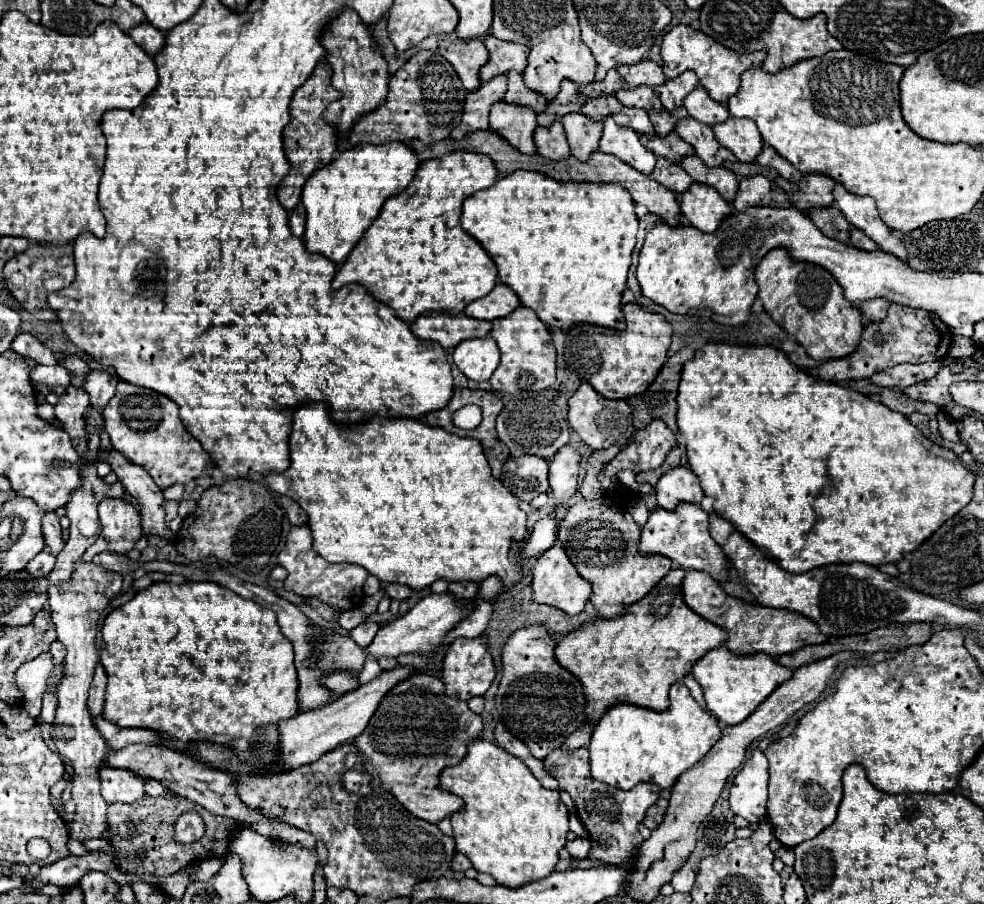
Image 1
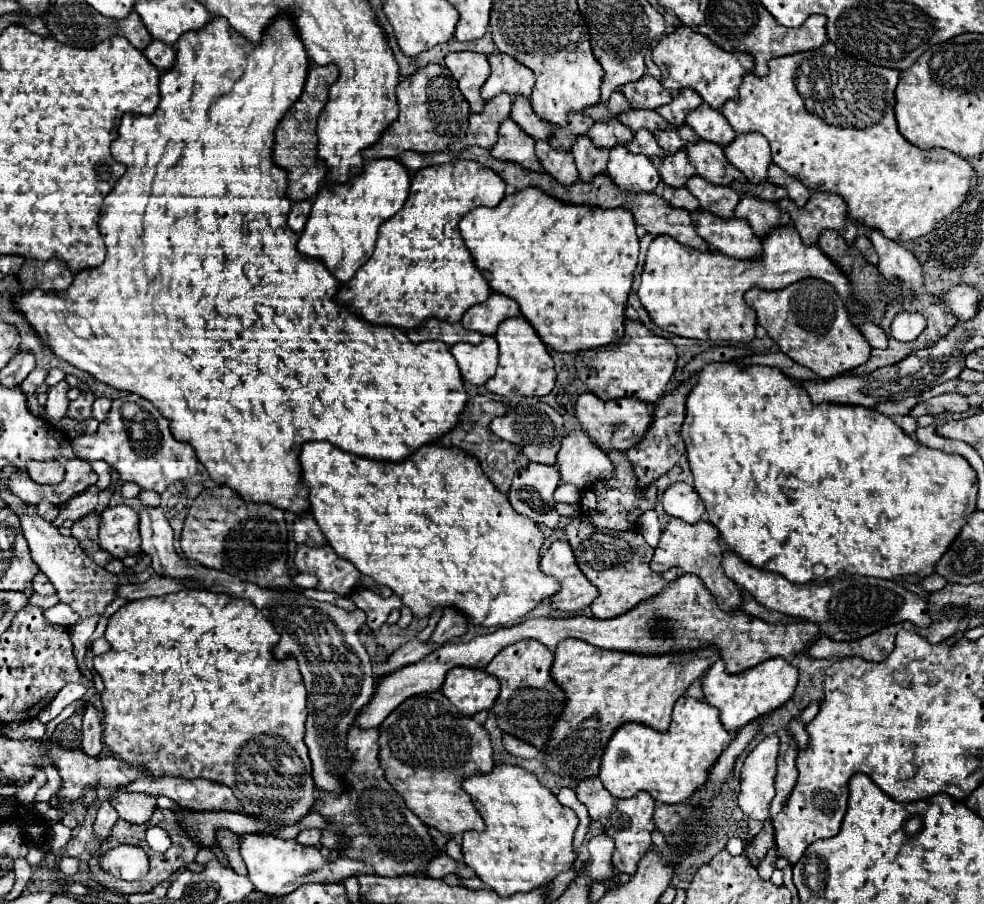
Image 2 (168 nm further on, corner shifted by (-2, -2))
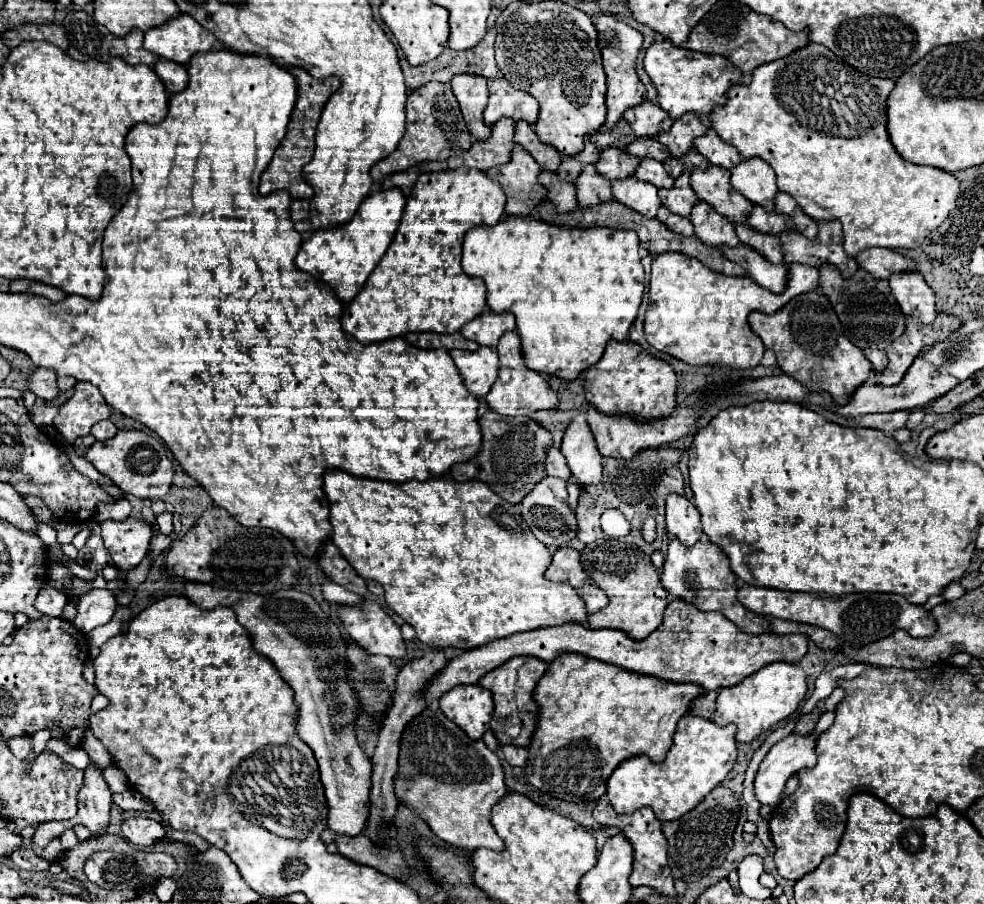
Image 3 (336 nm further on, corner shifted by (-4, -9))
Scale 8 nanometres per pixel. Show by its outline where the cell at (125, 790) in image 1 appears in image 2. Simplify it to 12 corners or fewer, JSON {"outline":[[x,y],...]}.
{"outline":[[117,790],[111,800],[119,818],[147,822],[155,796]]}

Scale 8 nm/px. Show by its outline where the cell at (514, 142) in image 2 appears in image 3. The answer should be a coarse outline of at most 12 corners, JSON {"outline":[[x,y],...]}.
{"outline":[[521,145],[487,171],[507,195],[507,215],[535,215],[547,199],[541,169]]}

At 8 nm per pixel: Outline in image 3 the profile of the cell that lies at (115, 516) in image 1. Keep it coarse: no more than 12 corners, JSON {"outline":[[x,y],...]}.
{"outline":[[135,517],[103,521],[101,537],[117,569],[135,569],[151,525]]}

